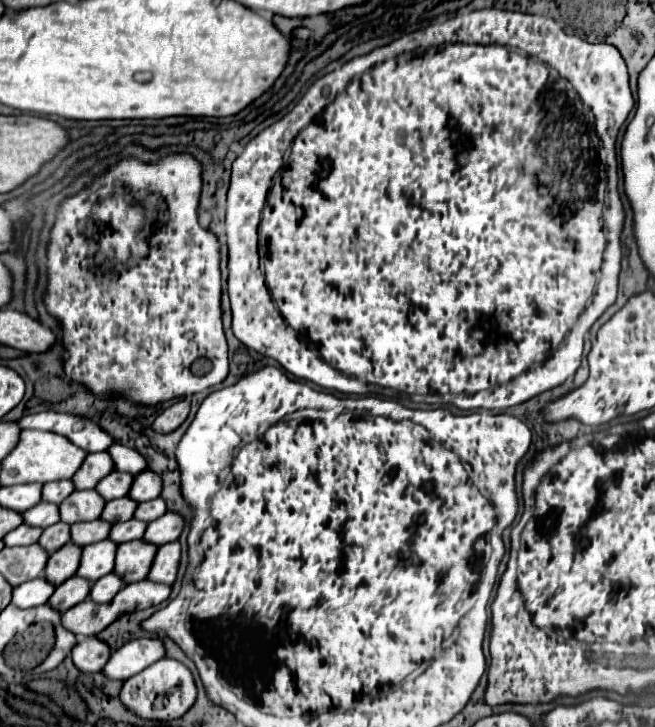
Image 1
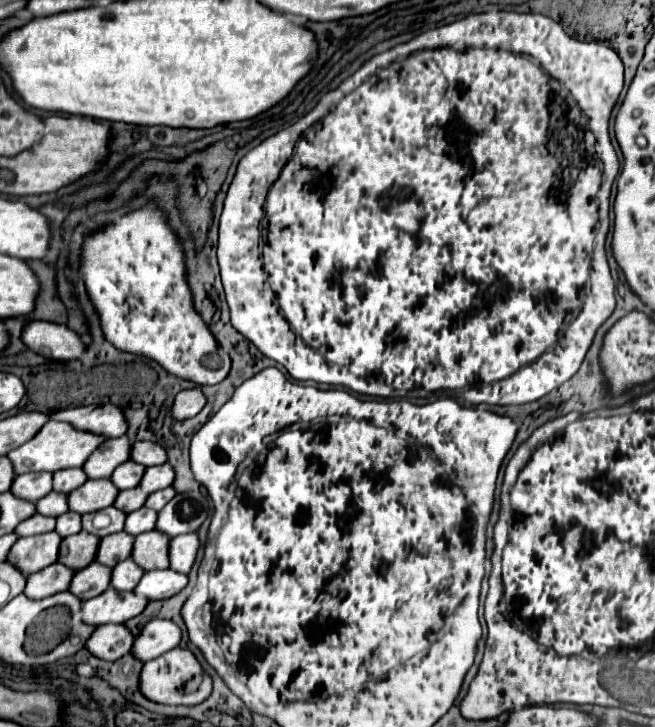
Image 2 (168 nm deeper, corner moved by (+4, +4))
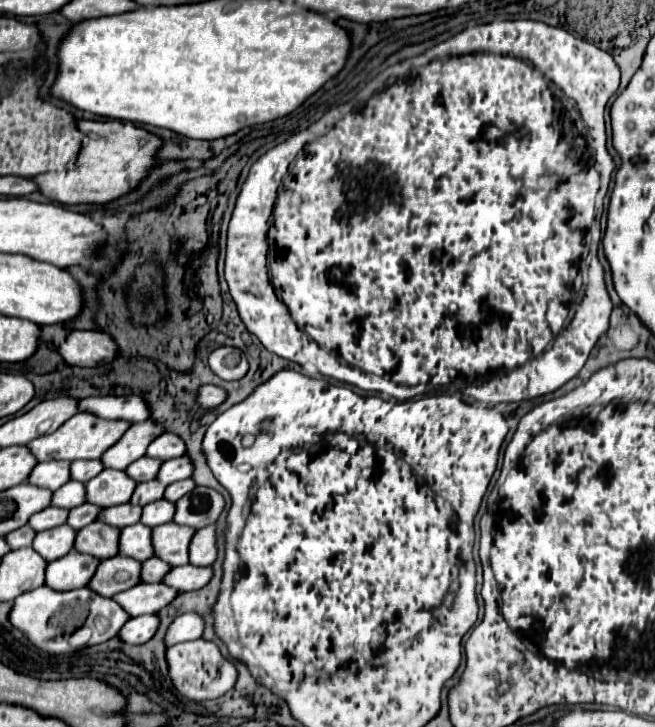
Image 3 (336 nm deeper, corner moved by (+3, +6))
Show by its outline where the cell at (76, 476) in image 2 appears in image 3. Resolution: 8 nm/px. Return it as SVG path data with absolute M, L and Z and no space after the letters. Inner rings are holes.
M76 460L72 462L72 480L86 484L94 476L98 476L102 470L104 470L102 460Z

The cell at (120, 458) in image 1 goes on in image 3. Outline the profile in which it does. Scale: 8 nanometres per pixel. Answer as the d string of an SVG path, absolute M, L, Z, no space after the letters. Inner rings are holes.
M162 434L160 438L156 438L148 450L146 450L146 456L152 456L152 458L160 458L160 460L170 460L170 458L178 458L178 456L184 456L184 440L176 434Z

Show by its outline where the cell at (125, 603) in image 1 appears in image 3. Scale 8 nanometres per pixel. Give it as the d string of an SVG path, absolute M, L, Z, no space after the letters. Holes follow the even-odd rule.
M184 564L184 566L176 566L172 568L166 576L164 576L164 584L166 586L172 586L176 590L182 590L182 592L190 592L190 590L200 590L204 588L212 578L212 568L200 568L200 566L190 566L190 564Z

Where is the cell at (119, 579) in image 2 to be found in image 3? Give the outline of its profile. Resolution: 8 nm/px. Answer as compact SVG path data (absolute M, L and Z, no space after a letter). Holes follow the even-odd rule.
M154 556L146 562L142 562L142 582L162 582L162 578L164 578L164 574L168 574L168 570L172 570L172 566L168 566L164 560Z

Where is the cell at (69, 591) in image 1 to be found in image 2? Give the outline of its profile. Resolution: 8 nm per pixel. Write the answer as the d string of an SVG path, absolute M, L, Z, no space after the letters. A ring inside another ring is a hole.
M91 562L87 568L75 572L75 576L71 578L69 590L79 600L89 600L89 598L99 596L101 592L107 590L109 576L111 576L111 568L105 568L97 562Z

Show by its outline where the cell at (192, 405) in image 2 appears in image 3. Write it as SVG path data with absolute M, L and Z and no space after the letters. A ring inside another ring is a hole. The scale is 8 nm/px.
M202 386L198 392L198 402L202 408L216 408L228 398L228 392L218 386Z

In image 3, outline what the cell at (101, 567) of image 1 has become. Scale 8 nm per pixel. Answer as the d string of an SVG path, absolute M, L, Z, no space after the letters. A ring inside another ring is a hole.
M132 524L122 530L120 554L132 556L140 562L152 558L152 528L142 524Z

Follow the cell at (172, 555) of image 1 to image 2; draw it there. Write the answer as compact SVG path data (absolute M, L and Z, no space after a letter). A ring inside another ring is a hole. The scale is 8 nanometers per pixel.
M181 534L169 542L169 568L179 574L189 574L199 548L197 534Z

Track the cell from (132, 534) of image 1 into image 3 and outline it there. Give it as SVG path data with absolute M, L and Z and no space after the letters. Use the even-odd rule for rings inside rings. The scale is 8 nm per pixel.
M156 500L156 502L144 506L144 512L142 512L142 520L140 522L154 528L154 526L160 526L160 524L170 522L174 512L176 512L176 504L172 504L168 500Z

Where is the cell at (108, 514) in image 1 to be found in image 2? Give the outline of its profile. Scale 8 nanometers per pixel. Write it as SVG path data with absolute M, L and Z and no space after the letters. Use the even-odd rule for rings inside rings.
M131 488L131 490L121 490L119 494L117 494L117 498L115 498L115 502L113 502L113 506L115 508L119 508L119 510L123 510L125 514L129 514L129 512L135 512L135 510L139 510L141 506L143 506L143 502L147 500L147 492L143 492L141 488Z

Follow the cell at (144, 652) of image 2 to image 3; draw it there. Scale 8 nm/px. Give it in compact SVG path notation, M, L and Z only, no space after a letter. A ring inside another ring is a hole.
M188 612L178 616L168 632L166 632L166 646L174 646L180 642L188 642L188 640L198 640L204 634L204 618L198 612Z

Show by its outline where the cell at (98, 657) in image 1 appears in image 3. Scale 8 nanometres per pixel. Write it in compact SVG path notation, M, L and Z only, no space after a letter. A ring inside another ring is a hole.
M158 614L138 616L124 624L124 628L118 632L118 638L122 638L126 644L144 644L156 634L158 626L160 626Z

